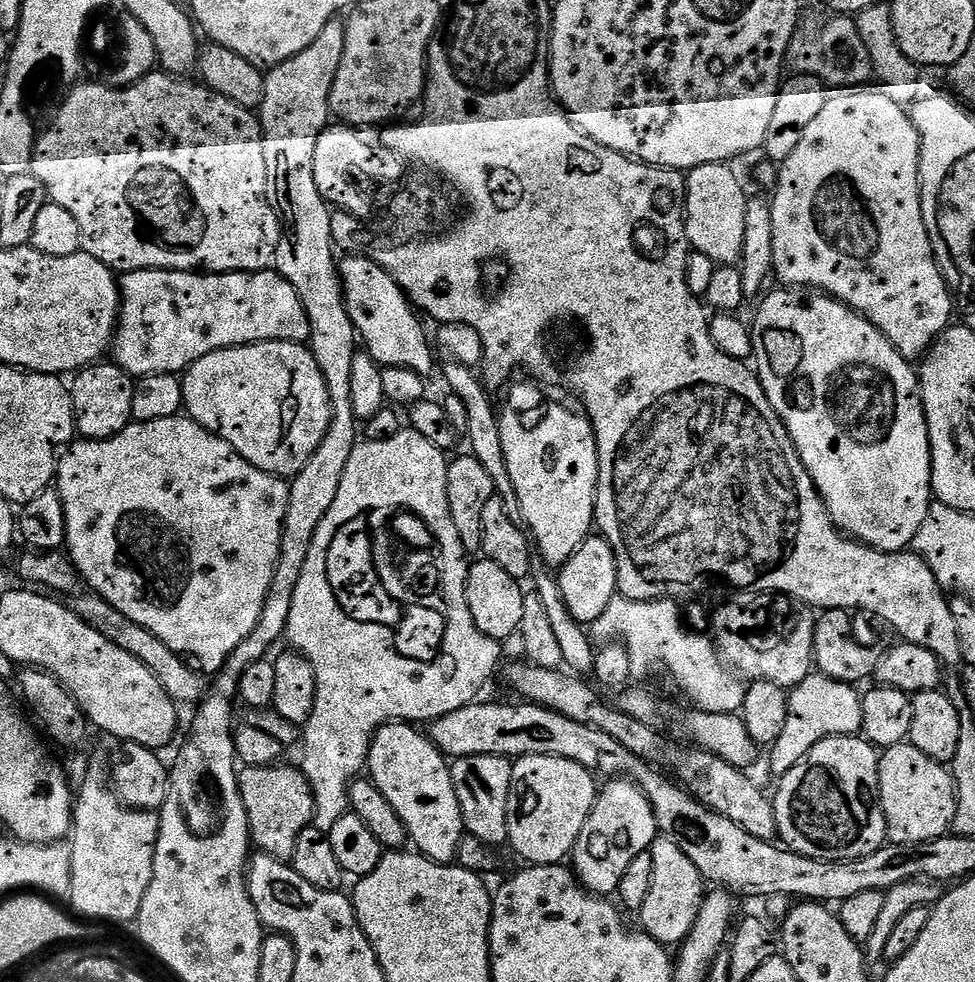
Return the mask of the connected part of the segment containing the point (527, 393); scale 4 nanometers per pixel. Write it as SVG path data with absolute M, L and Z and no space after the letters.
M513 383L507 389L508 401L504 408L502 404L499 413L502 450L506 454L506 470L510 470L510 482L514 482L535 551L552 570L559 570L594 532L600 469L598 446L588 417L568 408L550 409L527 432L523 416L534 411L544 400L543 394L536 389L539 387L535 383L527 383Z

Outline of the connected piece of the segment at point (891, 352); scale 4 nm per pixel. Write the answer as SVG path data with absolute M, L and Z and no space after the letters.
M780 290L784 292L769 291L759 301L760 309L756 312L756 325L751 325L752 351L754 353L754 371L760 377L760 384L764 388L766 398L772 409L784 421L786 430L792 436L792 444L800 456L801 462L806 466L816 489L820 492L824 504L828 507L832 520L841 532L851 539L859 540L869 548L876 548L879 552L903 552L911 545L913 538L918 534L922 522L926 522L928 512L934 503L932 490L932 443L928 437L928 423L924 413L924 404L920 401L920 382L915 367L906 359L897 348L877 330L864 316L856 311L833 300L827 294L808 294L805 300L799 300L795 291Z

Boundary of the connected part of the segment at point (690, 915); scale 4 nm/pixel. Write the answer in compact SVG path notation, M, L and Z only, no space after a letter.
M657 835L650 849L651 856L652 877L648 880L648 893L645 894L644 905L640 908L639 927L659 944L679 946L687 940L690 930L694 930L698 910L704 904L706 881L698 866L694 866L694 862L690 862L690 858L682 854L674 838Z

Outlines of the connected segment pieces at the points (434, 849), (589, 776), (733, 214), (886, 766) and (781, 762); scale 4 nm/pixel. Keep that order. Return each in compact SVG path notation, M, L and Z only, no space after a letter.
M408 722L381 724L370 746L366 772L378 790L386 794L386 802L398 810L398 818L402 818L415 851L439 864L451 864L457 859L466 835L464 815L454 790L449 761L416 728L419 727Z
M522 756L513 763L508 803L508 844L528 866L564 864L571 857L598 791L597 777L577 760Z
M727 163L707 164L687 173L688 194L684 202L688 243L693 249L718 266L732 266L742 254L742 238L746 238L746 210L749 193L744 193L736 172Z
M910 742L883 749L880 756L880 805L886 818L887 843L892 846L925 844L939 836L949 835L952 820L956 817L956 782L952 773L941 761L922 754Z
M813 674L788 692L788 713L782 734L770 745L773 777L785 776L818 742L828 736L854 736L863 729L861 693L850 684Z

